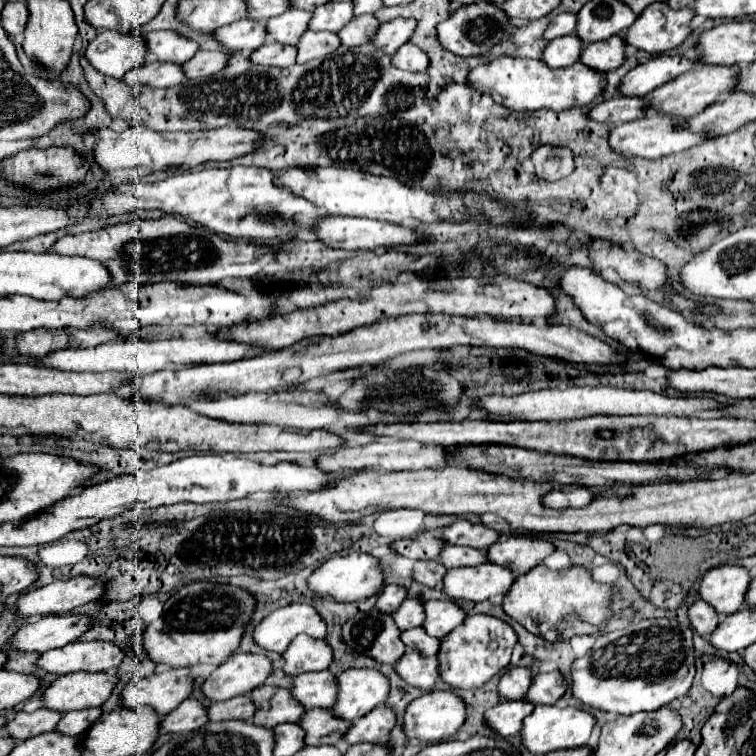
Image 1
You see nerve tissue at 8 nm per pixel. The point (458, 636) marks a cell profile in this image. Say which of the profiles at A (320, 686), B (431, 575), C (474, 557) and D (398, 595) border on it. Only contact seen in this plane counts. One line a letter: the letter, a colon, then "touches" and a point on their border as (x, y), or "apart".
A: apart
B: apart
C: apart
D: apart

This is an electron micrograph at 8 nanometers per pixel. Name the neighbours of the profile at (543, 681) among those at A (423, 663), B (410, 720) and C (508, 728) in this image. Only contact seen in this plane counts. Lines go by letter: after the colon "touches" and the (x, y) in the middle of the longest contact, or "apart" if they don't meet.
A: apart
B: apart
C: touches (529, 701)

